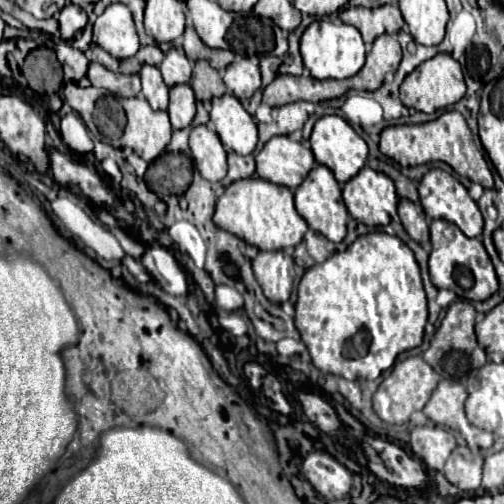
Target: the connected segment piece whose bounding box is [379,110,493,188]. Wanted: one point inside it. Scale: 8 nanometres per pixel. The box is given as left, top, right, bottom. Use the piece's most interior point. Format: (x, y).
(447, 138)

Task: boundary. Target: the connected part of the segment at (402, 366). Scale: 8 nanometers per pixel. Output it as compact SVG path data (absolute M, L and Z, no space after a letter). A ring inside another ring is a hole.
M421 356L405 358L403 362L397 362L393 366L391 374L379 384L377 392L373 394L375 414L387 424L405 424L409 422L409 416L415 410L421 410L427 404L437 384L439 384L439 374Z

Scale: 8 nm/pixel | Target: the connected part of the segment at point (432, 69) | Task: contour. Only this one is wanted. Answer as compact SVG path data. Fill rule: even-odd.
M439 54L415 68L411 74L405 76L401 88L399 88L399 98L407 108L415 108L419 112L435 112L441 108L447 108L455 102L459 102L466 93L466 84L464 80L461 64L453 60L449 54Z

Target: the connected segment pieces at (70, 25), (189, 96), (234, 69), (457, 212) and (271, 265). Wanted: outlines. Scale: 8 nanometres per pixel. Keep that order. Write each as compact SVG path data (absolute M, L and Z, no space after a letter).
M67 4L61 8L61 12L57 14L59 20L59 32L63 40L71 40L77 32L81 32L87 24L87 14L83 12L83 8L75 6L75 4Z
M177 84L169 88L169 118L175 130L185 128L195 118L195 96L189 84Z
M235 56L223 74L225 86L241 100L251 98L261 86L261 72L258 56Z
M441 168L429 170L419 182L419 196L421 196L421 206L429 218L433 218L433 220L443 218L447 222L453 222L469 238L475 238L481 234L483 216L479 212L477 202L471 200L471 196L467 194L467 188L459 180L455 180L449 172L445 172Z
M283 250L259 252L253 260L253 272L271 302L287 302L293 290L293 258Z

